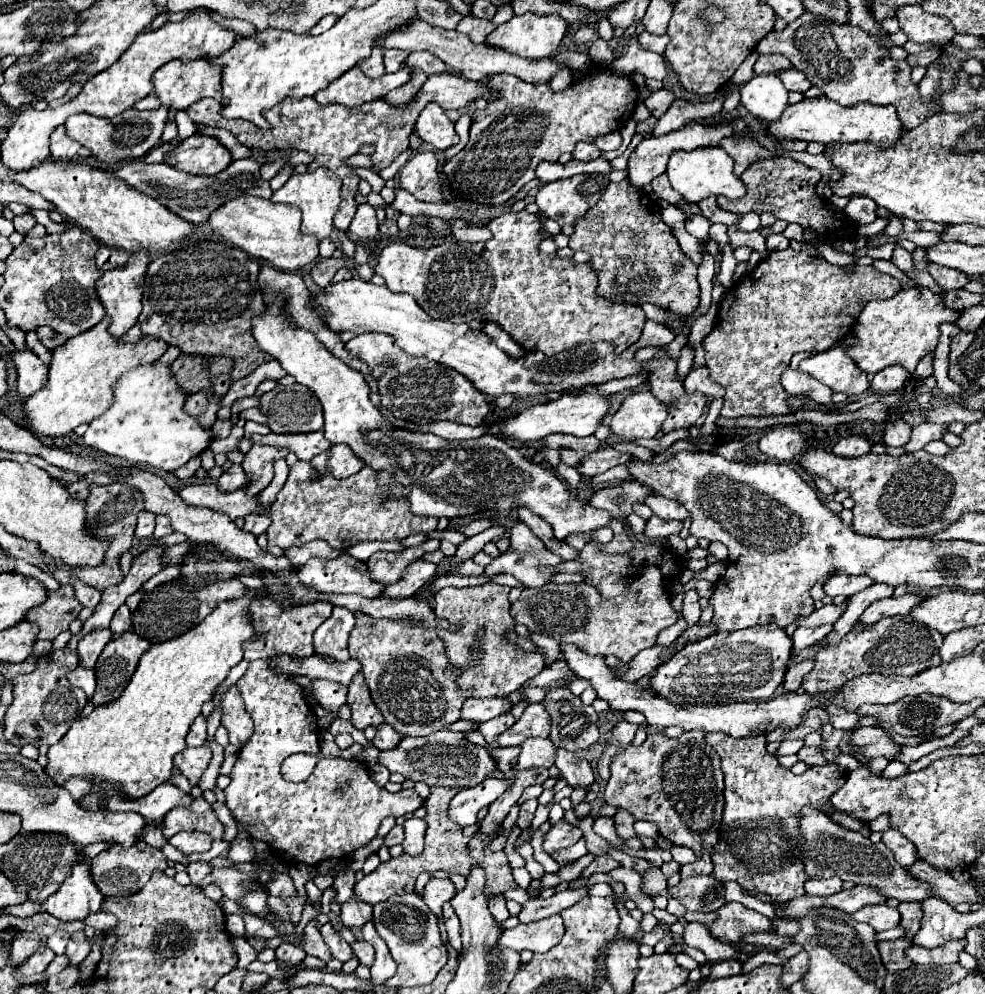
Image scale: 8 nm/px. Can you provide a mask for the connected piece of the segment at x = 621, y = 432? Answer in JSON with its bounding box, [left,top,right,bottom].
[611,391,667,439]

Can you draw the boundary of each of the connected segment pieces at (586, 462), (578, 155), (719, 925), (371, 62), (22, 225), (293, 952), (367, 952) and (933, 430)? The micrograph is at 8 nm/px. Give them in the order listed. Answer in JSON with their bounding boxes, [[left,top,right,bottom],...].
[[561,449,631,477],[573,143,601,161],[709,903,769,943],[361,47,385,77],[13,213,35,235],[275,943,305,965],[351,939,375,967],[903,423,947,453]]

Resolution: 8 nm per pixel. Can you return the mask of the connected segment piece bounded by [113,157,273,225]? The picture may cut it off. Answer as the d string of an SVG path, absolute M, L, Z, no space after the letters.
M141 159L135 161L127 161L123 165L119 165L119 169L115 169L113 173L123 179L129 187L159 199L161 205L165 205L169 211L173 211L175 215L183 217L189 223L205 223L207 217L219 207L225 205L227 201L235 199L235 197L261 197L261 199L269 199L271 197L271 187L269 181L261 179L259 175L261 171L261 163L257 163L255 159L239 159L233 161L225 171L217 173L217 175L189 175L183 171L177 171L173 167L169 167L167 163L155 163L155 165L145 165Z

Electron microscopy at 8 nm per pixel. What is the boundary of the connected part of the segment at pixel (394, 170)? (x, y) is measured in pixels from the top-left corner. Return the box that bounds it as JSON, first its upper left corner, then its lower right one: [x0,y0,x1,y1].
[378,148,412,180]

